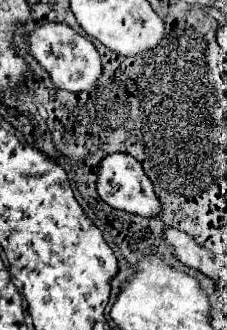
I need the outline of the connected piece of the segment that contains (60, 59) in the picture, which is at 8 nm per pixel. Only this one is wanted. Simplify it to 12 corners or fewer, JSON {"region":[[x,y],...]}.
{"region":[[67,24],[29,34],[29,52],[55,86],[91,90],[97,48]]}

